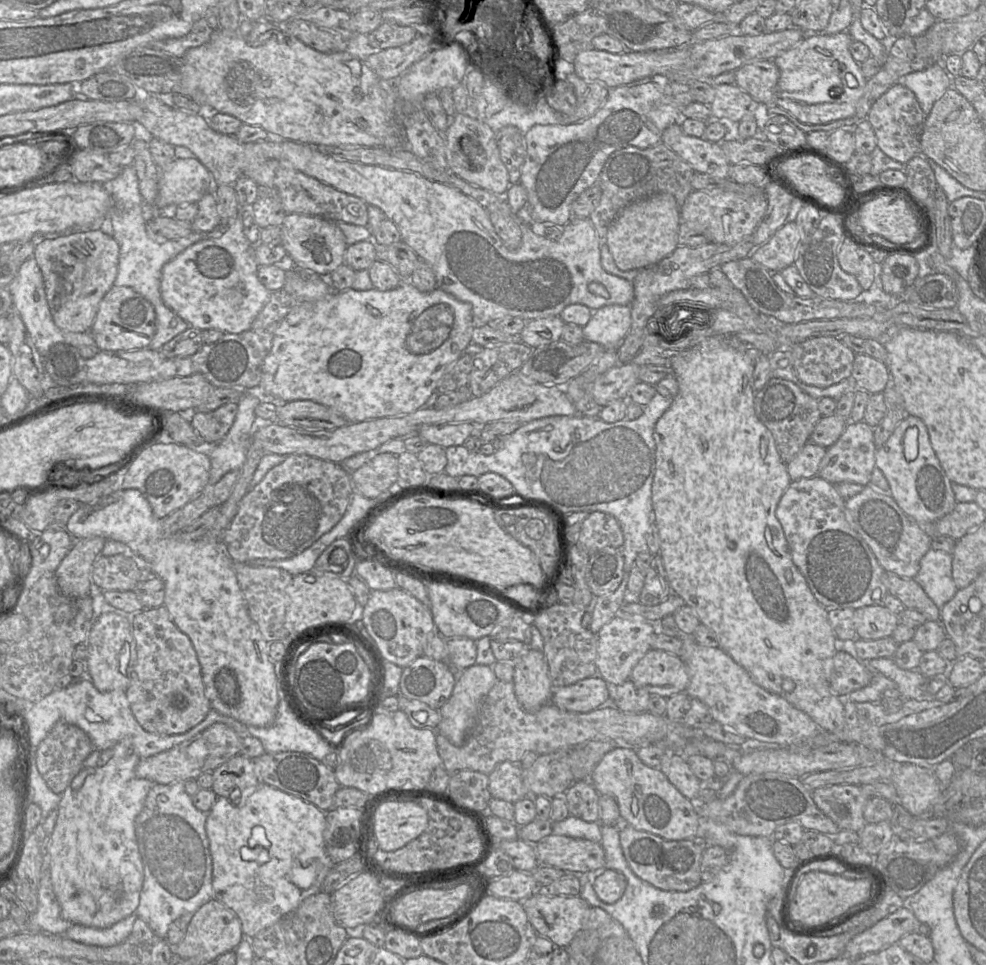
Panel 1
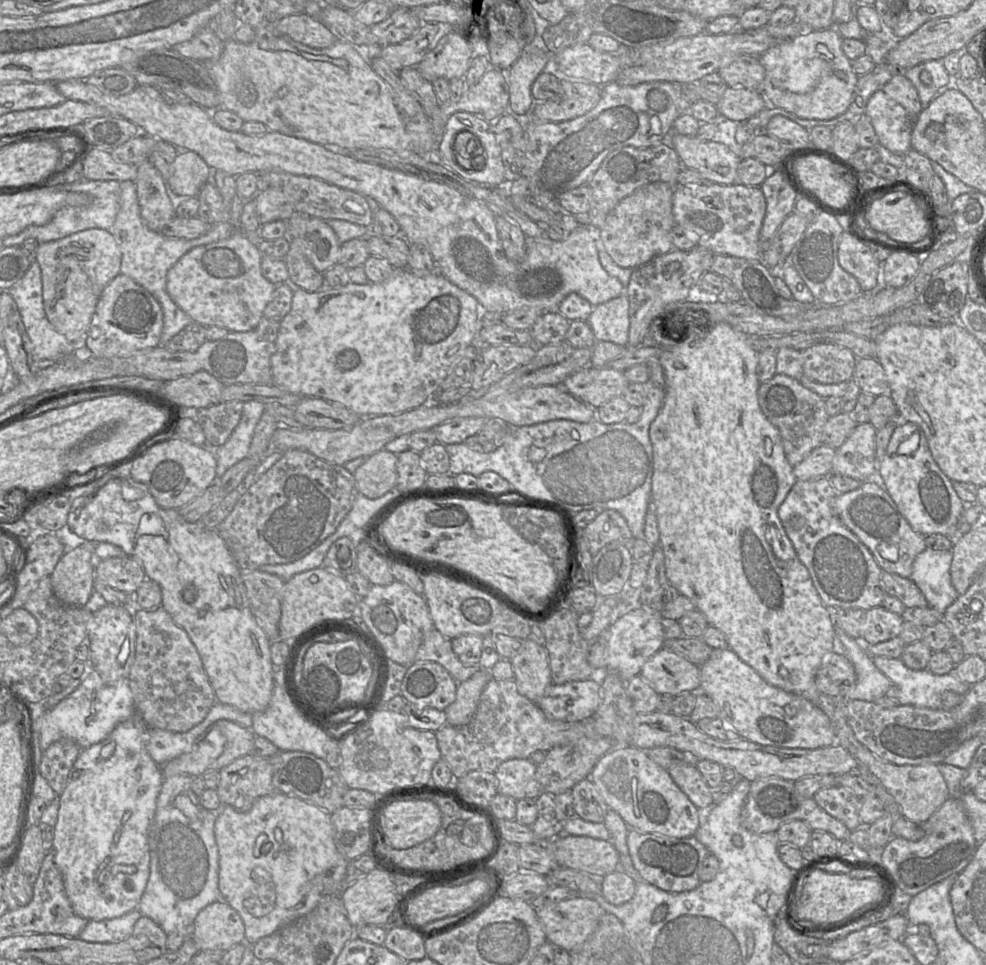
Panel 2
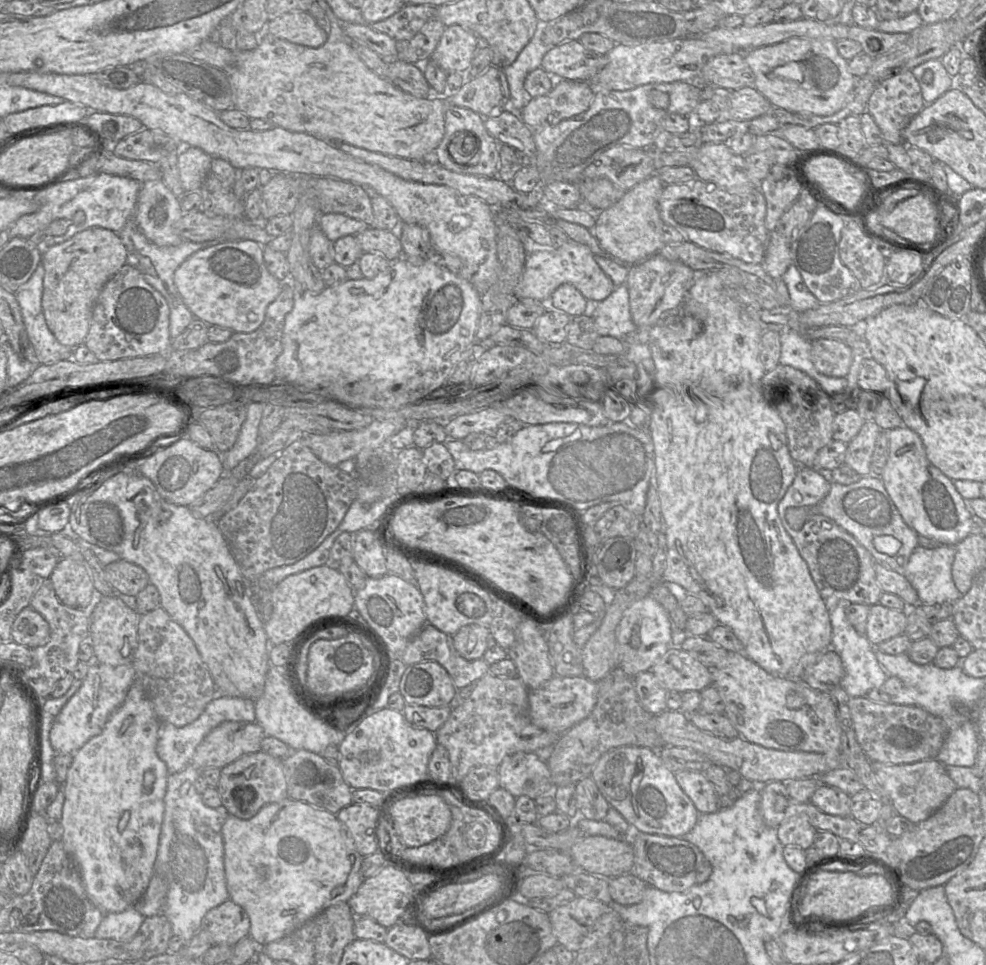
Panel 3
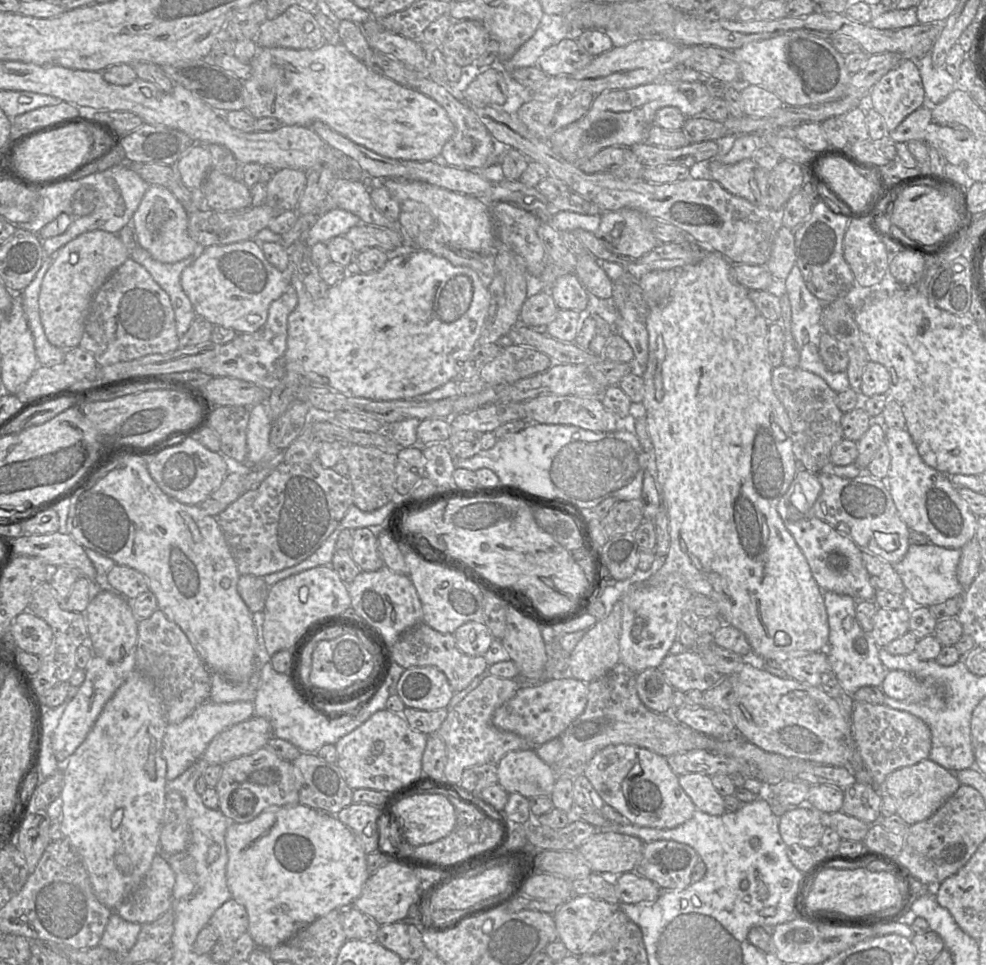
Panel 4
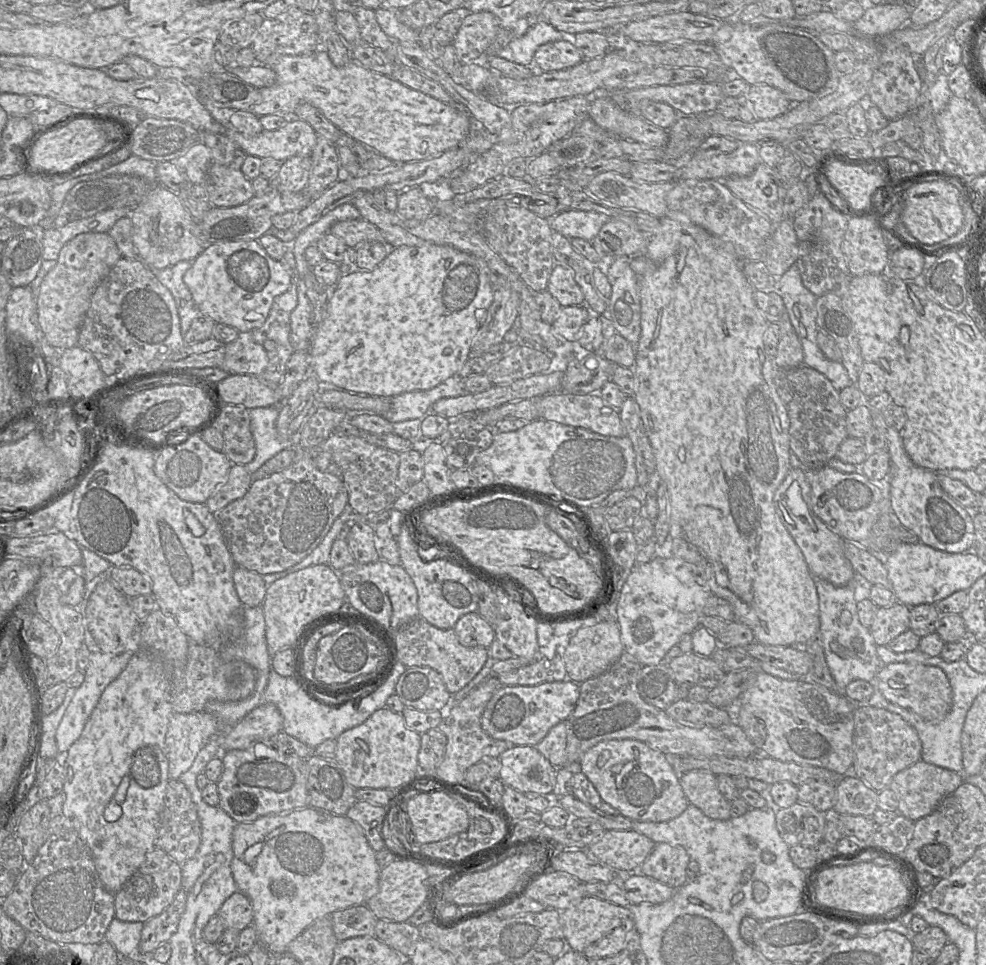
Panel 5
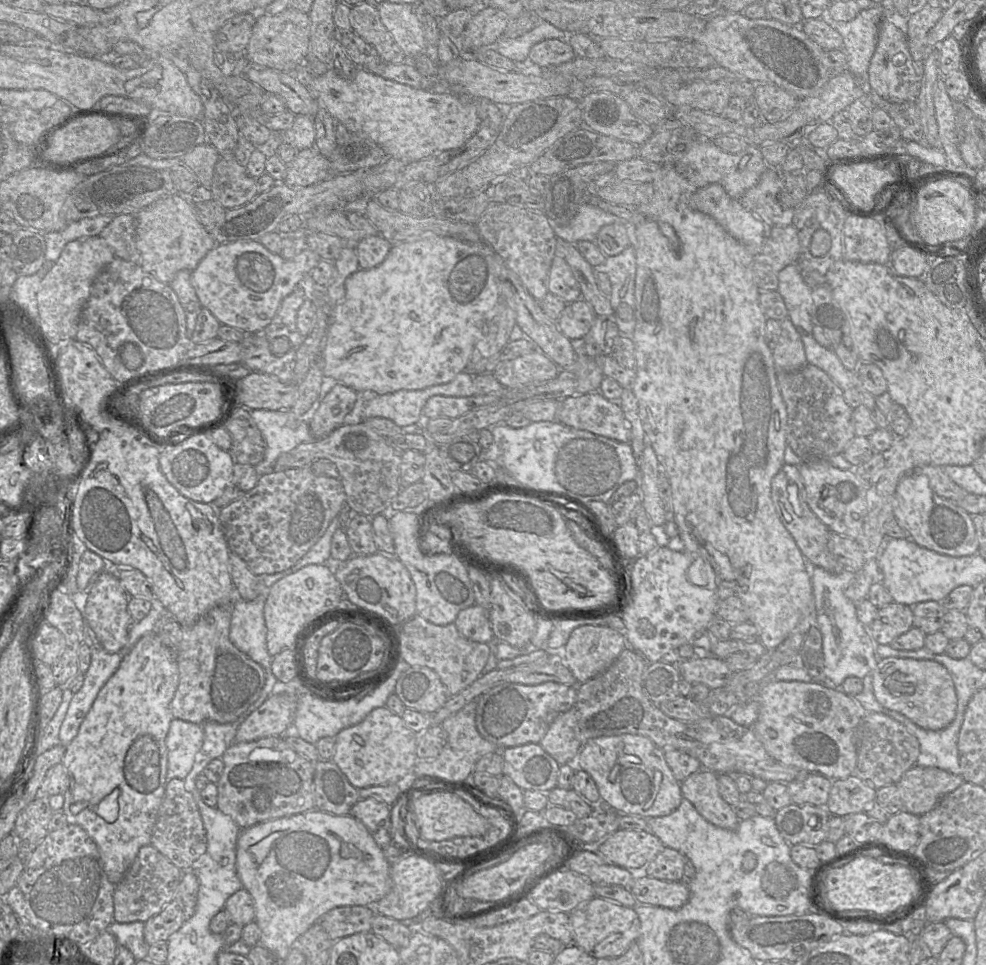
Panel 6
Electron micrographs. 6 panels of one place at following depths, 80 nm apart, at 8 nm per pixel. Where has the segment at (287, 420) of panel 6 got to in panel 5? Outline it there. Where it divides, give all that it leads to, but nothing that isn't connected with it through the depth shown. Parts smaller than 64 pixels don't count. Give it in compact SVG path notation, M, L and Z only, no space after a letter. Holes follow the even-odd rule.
M279 406L248 410L256 454L254 459L245 465L245 468L252 474L281 451L293 447L293 440L282 440L277 434L276 421L279 416Z

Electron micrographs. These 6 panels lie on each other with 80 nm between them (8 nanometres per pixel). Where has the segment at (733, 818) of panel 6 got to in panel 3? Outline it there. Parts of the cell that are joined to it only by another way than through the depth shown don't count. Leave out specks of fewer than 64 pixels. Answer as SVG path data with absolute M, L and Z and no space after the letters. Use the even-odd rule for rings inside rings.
M679 771L675 773L675 778L700 814L714 813L719 810L719 796L702 772Z

